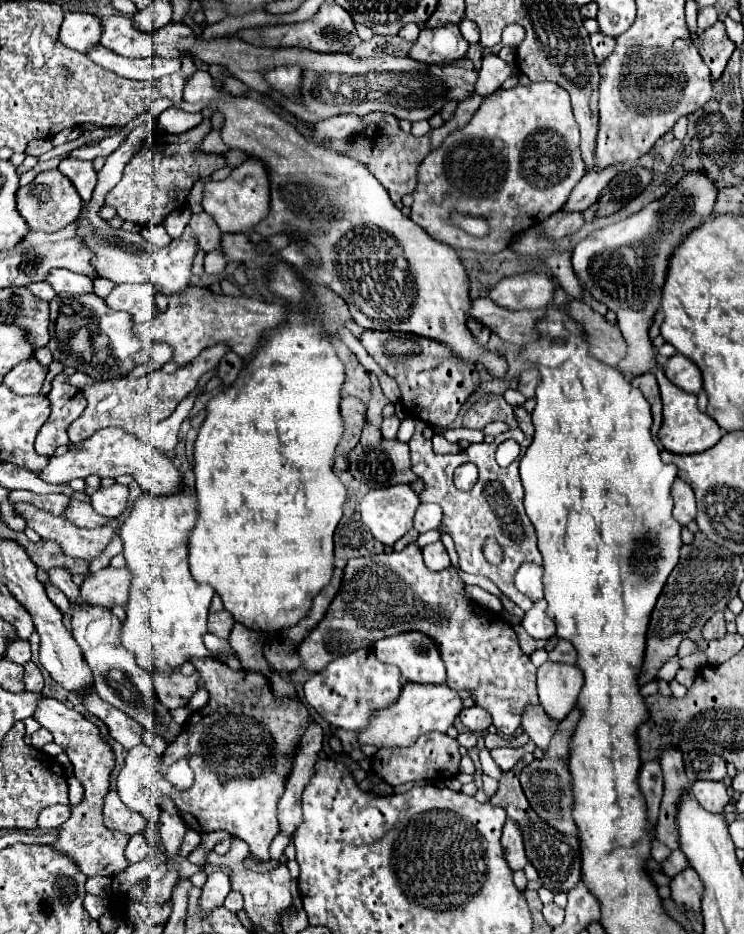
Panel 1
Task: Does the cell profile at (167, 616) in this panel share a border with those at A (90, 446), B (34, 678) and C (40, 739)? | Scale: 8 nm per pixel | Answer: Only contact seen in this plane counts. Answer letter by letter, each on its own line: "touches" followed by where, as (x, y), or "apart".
A: touches (166, 494)
B: apart
C: apart

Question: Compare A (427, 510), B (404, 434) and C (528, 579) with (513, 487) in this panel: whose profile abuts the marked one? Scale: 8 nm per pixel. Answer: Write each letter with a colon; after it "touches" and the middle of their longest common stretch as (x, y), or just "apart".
A: touches (440, 508)
B: touches (413, 432)
C: touches (514, 580)

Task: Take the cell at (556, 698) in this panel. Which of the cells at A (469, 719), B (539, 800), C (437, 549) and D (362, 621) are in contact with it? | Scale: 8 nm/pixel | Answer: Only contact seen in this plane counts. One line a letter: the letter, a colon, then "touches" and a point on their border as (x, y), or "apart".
A: apart
B: touches (568, 713)
C: apart
D: touches (537, 689)

